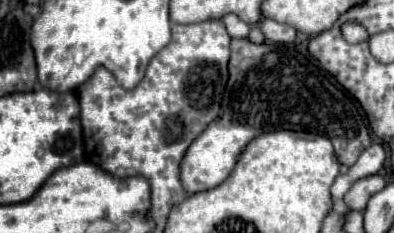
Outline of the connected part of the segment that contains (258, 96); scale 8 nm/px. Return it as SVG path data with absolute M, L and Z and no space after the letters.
M234 38L230 56L230 78L222 98L220 118L194 140L182 160L182 184L188 194L204 192L222 184L234 170L248 142L274 130L306 130L330 138L338 162L352 166L370 142L368 128L356 100L322 70L316 62L282 44L254 44Z

